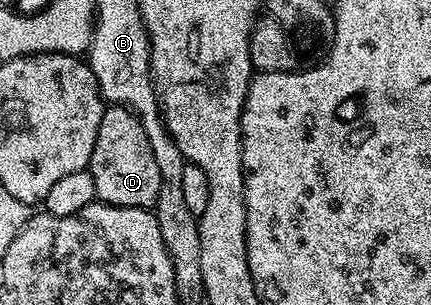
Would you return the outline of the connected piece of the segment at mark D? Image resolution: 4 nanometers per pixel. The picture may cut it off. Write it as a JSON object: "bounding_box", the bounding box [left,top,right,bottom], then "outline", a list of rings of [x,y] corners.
{"bounding_box":[87,104,162,210],"outline":[[[109,104],[105,108],[87,170],[94,179],[97,198],[103,204],[146,210],[155,206],[162,187],[158,159],[154,159],[154,151],[150,147],[150,139],[146,139],[142,123],[125,105]]]}

